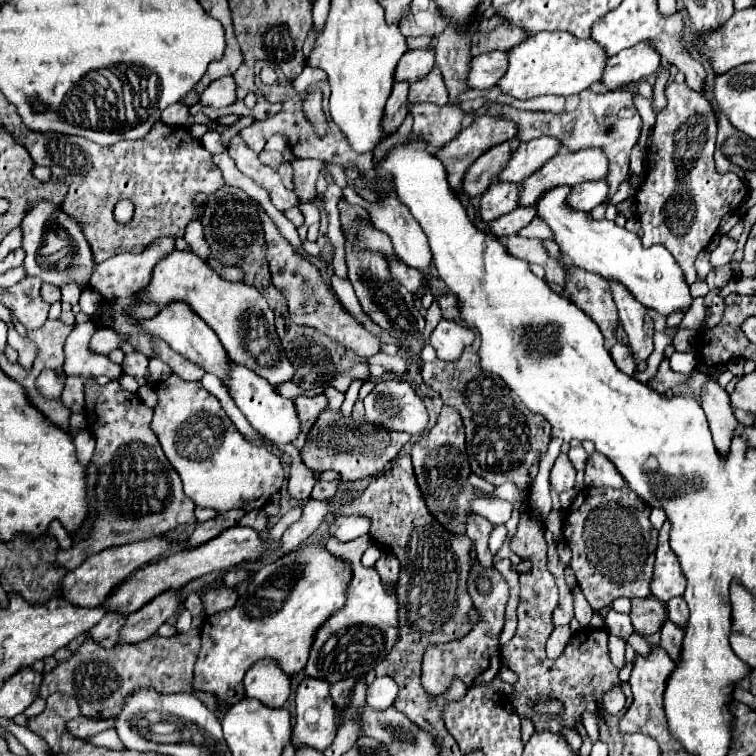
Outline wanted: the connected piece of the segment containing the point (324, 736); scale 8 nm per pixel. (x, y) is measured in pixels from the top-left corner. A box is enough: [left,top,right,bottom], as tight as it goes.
[292,678,338,750]

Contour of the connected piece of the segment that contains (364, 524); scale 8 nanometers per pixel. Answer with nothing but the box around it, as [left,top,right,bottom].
[330,516,368,542]

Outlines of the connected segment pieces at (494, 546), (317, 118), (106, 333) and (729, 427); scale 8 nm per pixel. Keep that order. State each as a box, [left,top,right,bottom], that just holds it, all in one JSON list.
[[490,526,506,554],[304,90,326,134],[90,328,128,354],[702,376,740,458]]

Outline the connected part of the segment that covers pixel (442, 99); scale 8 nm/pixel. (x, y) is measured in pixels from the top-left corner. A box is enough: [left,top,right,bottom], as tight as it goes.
[408,68,448,106]

